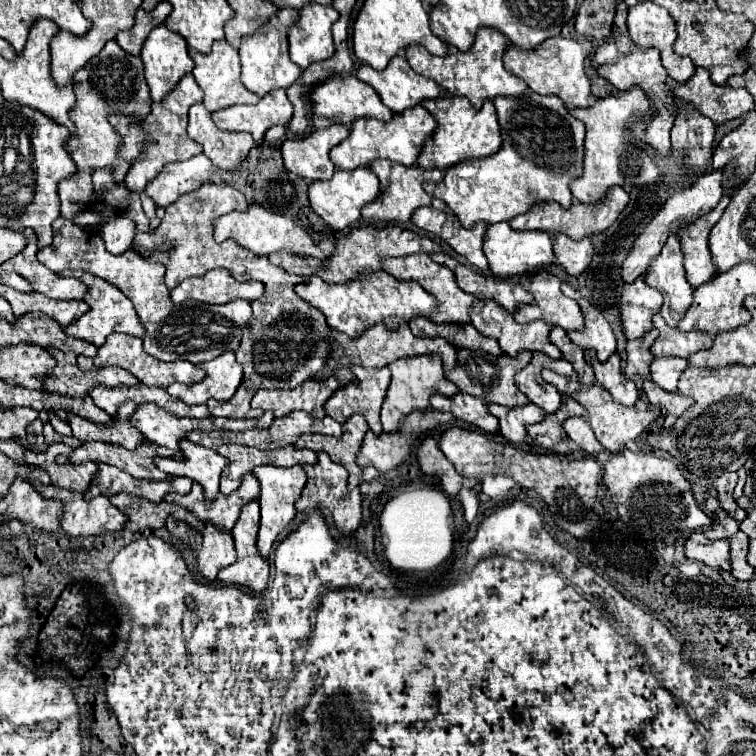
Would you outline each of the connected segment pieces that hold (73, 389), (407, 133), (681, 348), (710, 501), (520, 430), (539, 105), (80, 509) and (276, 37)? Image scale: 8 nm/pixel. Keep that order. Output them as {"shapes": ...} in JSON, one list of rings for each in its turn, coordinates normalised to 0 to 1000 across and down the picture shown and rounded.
{"shapes":[[[[63,460],[63,466],[74,476],[71,489],[61,497],[61,503],[56,503],[56,511],[63,519],[101,526],[101,524],[114,524],[124,508],[140,508],[140,511],[185,508],[172,492],[161,487],[106,489],[98,466],[82,466],[74,460]]],[[[548,140],[532,151],[521,151],[519,159],[505,161],[495,156],[476,156],[466,161],[463,180],[437,198],[437,212],[450,225],[468,225],[474,220],[487,220],[497,209],[513,209],[534,220],[545,220],[561,193],[561,185],[574,175],[577,159],[561,140]]],[[[873,415],[862,418],[862,429],[868,437],[873,437],[870,450],[860,460],[868,474],[873,474],[873,471],[910,474],[913,468],[918,468],[923,463],[934,463],[942,458],[942,444],[937,439],[926,439],[926,437],[899,439],[897,434],[886,434],[876,423]]],[[[944,656],[934,659],[931,669],[934,669],[934,677],[942,683],[942,693],[931,701],[934,712],[939,712],[939,714],[955,714],[955,712],[963,712],[966,706],[971,706],[971,704],[979,701],[979,698],[976,698],[979,693],[976,693],[971,685],[966,685],[966,683],[952,672],[952,667],[950,667],[950,661],[947,661]]],[[[646,534],[646,545],[659,553],[661,574],[675,582],[677,587],[688,587],[696,579],[696,563],[693,561],[709,561],[717,558],[722,545],[717,545],[706,534],[693,534],[683,540],[669,540],[659,534]]],[[[696,122],[690,127],[659,127],[651,132],[664,175],[664,196],[653,206],[608,214],[587,228],[574,259],[587,265],[606,291],[624,302],[627,294],[675,294],[709,267],[733,265],[754,275],[754,238],[770,230],[772,164],[751,151],[738,127]]],[[[48,635],[40,638],[61,659],[77,659],[85,667],[79,693],[82,701],[93,709],[127,709],[164,698],[167,683],[153,669],[148,669],[140,656],[127,656],[124,661],[114,664],[103,651],[79,648],[74,643],[56,643]]],[[[370,11],[349,34],[344,34],[336,45],[331,48],[323,48],[320,50],[320,58],[317,58],[317,79],[320,79],[320,111],[341,124],[344,130],[365,116],[381,116],[386,114],[397,98],[399,98],[399,90],[392,87],[384,74],[381,74],[381,48],[378,48],[378,37],[381,37],[381,26],[386,24],[386,16],[384,11]]]]}

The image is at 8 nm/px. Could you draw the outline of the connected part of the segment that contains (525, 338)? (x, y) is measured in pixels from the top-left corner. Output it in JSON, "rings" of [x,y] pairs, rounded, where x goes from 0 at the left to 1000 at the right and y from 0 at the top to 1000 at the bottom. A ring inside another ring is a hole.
{"rings":[[[630,397],[622,407],[622,426],[627,429],[627,434],[640,442],[640,444],[651,444],[659,450],[661,460],[667,468],[672,471],[683,471],[685,463],[701,463],[701,466],[720,466],[725,468],[728,474],[741,474],[743,468],[738,466],[738,460],[733,455],[728,455],[725,450],[725,439],[728,439],[728,431],[717,423],[706,423],[706,426],[698,426],[698,429],[685,429],[675,413],[669,413],[661,402],[656,402],[653,397]]]}

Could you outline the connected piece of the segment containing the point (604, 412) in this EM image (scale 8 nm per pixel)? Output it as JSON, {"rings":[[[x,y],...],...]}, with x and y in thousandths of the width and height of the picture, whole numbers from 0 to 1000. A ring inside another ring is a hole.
{"rings":[[[717,489],[717,500],[728,508],[733,508],[738,513],[741,521],[749,521],[754,526],[759,526],[765,534],[770,534],[778,545],[778,556],[780,556],[780,563],[791,579],[791,585],[796,590],[802,590],[804,595],[817,595],[817,593],[825,593],[828,587],[839,585],[854,566],[860,558],[865,558],[870,550],[873,550],[873,542],[870,540],[860,540],[860,542],[844,542],[839,537],[825,537],[820,532],[815,532],[810,526],[810,521],[794,511],[794,508],[783,508],[783,511],[775,511],[775,508],[767,508],[759,497],[757,500],[749,500],[749,497],[741,497],[730,489]]]}

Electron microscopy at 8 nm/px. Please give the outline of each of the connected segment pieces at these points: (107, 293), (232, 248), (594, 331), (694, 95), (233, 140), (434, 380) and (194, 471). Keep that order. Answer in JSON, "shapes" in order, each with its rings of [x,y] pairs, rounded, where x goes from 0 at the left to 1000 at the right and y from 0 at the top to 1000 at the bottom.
{"shapes":[[[[93,357],[90,365],[95,368],[103,368],[106,373],[111,373],[116,378],[116,386],[111,392],[111,399],[119,402],[119,410],[106,418],[101,426],[90,429],[85,434],[87,442],[98,444],[98,447],[106,447],[106,450],[114,450],[114,452],[122,452],[124,458],[135,458],[140,452],[140,447],[148,442],[148,439],[164,439],[164,442],[172,442],[172,444],[188,444],[190,442],[190,434],[180,418],[180,410],[175,405],[175,399],[148,376],[143,376],[140,370],[124,365],[124,362],[116,362],[116,360],[103,360],[103,357]]],[[[270,241],[262,251],[238,259],[230,270],[225,270],[220,275],[220,283],[212,294],[212,299],[198,307],[198,310],[180,310],[177,323],[183,323],[185,328],[209,328],[214,323],[225,323],[230,320],[233,325],[220,331],[220,333],[204,333],[196,344],[201,347],[212,347],[220,352],[220,378],[228,384],[233,381],[243,368],[259,365],[259,362],[272,362],[276,357],[284,354],[302,354],[304,362],[315,370],[328,370],[328,368],[339,368],[347,370],[349,360],[352,360],[352,349],[354,341],[352,339],[339,339],[331,331],[323,331],[320,325],[310,323],[307,317],[286,323],[280,315],[280,291],[291,287],[302,278],[325,278],[325,265],[323,257],[315,254],[312,249],[302,246],[302,243],[283,243],[283,241]]],[[[746,373],[743,386],[751,394],[765,399],[770,418],[772,418],[772,434],[770,437],[754,437],[751,439],[754,450],[767,460],[786,460],[791,466],[791,476],[799,479],[807,468],[815,466],[815,447],[810,442],[804,423],[775,394],[770,394],[754,376]]],[[[921,90],[918,101],[907,111],[897,111],[889,103],[884,103],[884,111],[902,135],[907,132],[918,146],[939,156],[947,167],[997,146],[997,132],[987,116],[971,119],[963,114],[947,114],[939,106],[934,90]]],[[[257,138],[249,153],[249,180],[270,193],[270,204],[299,228],[317,225],[336,185],[325,175],[296,175],[283,167],[270,138]]],[[[579,468],[529,474],[529,476],[521,476],[513,487],[519,489],[519,505],[513,511],[513,519],[511,519],[511,526],[505,534],[505,563],[508,563],[508,571],[521,571],[521,569],[526,569],[526,558],[532,556],[532,550],[540,550],[545,542],[566,540],[569,524],[574,519],[579,519],[582,505],[590,497],[587,497],[585,474]]],[[[246,579],[238,582],[238,595],[241,595],[241,608],[204,603],[204,614],[225,630],[249,630],[251,635],[267,640],[272,659],[283,661],[283,656],[288,653],[291,627],[302,614],[302,608],[291,603],[286,595],[275,595]]]]}

